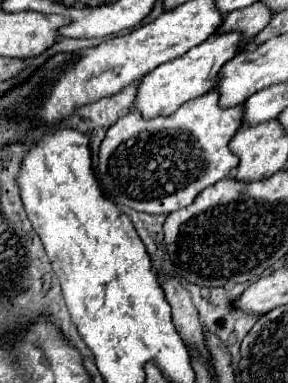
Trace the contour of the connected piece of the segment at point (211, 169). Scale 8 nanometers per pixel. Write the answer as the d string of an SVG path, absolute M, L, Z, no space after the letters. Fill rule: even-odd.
M217 90L185 102L169 116L143 118L131 110L109 128L101 144L97 168L99 184L105 196L115 204L139 212L169 214L185 208L193 204L207 186L227 178L239 166L239 158L229 150L229 140L241 124L243 104L221 108Z

